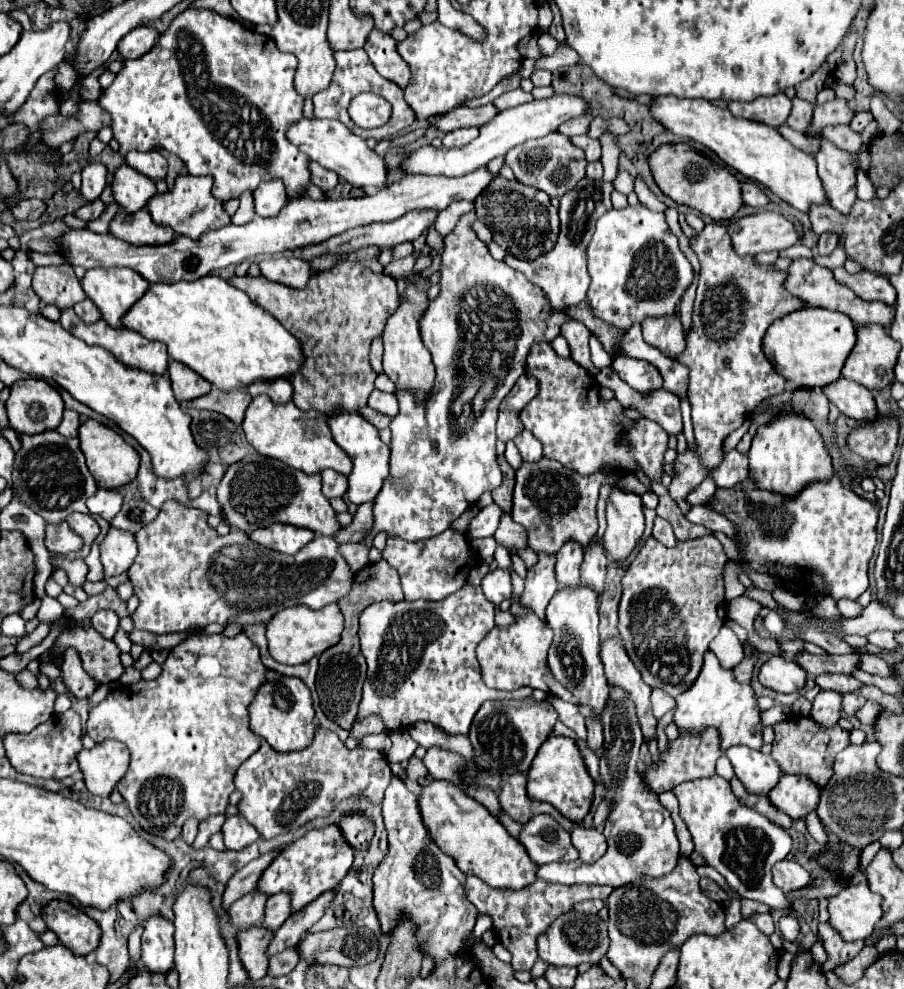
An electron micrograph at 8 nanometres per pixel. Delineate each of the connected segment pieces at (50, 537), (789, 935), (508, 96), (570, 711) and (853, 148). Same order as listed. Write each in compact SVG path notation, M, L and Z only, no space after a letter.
M63 520L59 524L47 524L45 526L45 546L51 552L57 554L69 554L83 548L83 538L75 534L69 524Z
M783 916L778 923L778 927L785 940L792 942L796 940L800 927L795 918L792 916Z
M521 88L517 90L511 90L511 92L505 92L503 96L499 96L493 104L497 110L507 110L507 108L515 108L515 106L521 106L525 102L531 102L533 100L533 94L527 94L523 92Z
M547 696L547 702L551 702L551 706L557 710L559 720L561 720L565 726L569 726L571 730L575 730L579 738L587 738L585 720L583 720L583 716L579 714L579 708L575 708L573 704L561 702L559 698L553 698L553 696Z
M831 126L823 130L823 138L831 140L833 144L837 144L837 148L847 150L847 152L857 152L861 150L863 142L861 142L861 134L853 132L849 126Z

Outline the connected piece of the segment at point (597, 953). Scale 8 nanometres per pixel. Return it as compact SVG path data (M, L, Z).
M567 912L559 916L545 934L537 938L537 952L539 958L551 966L579 966L581 962L599 964L599 960L607 954L609 936L607 936L607 922L603 922L597 914L581 914L581 912Z

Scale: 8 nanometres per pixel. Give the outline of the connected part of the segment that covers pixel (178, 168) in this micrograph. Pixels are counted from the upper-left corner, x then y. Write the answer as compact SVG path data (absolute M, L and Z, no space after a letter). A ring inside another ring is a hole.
M161 152L161 154L163 154L163 156L167 158L167 162L169 162L169 174L167 174L167 186L171 188L177 176L183 176L183 174L187 174L187 166L183 164L183 160L179 160L179 156L175 156L175 154L171 154L171 152Z

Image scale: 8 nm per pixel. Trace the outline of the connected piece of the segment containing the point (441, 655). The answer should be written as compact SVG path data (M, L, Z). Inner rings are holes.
M467 584L455 596L449 596L441 602L427 602L427 600L415 600L415 602L377 602L371 604L359 624L359 638L361 638L361 652L367 660L367 680L363 686L363 700L359 704L357 718L367 718L369 714L379 714L387 726L387 730L407 728L415 722L431 722L437 728L441 728L445 734L469 734L469 726L473 716L477 714L479 706L487 700L523 700L533 690L521 688L515 692L505 690L491 690L483 684L475 648L479 640L491 630L495 606L483 596L483 590L479 586Z

